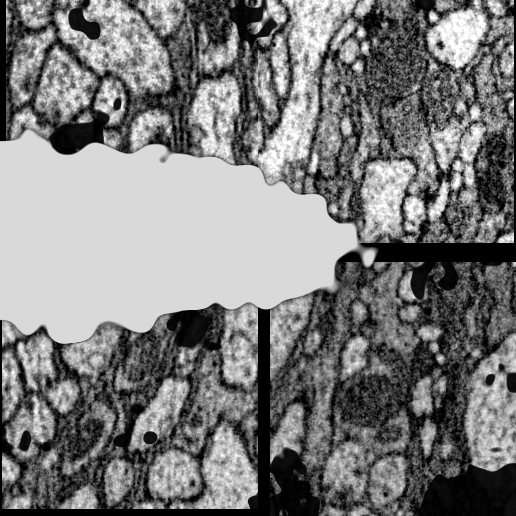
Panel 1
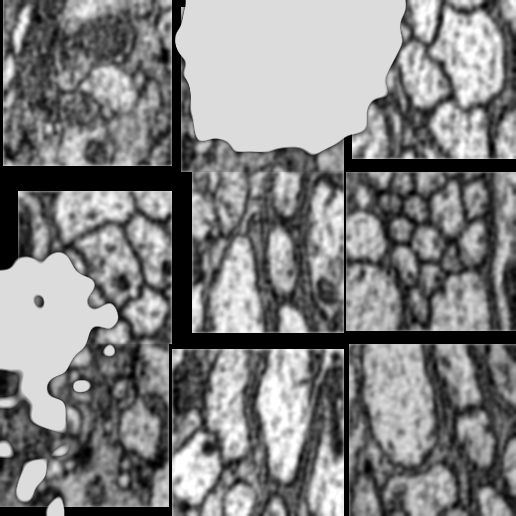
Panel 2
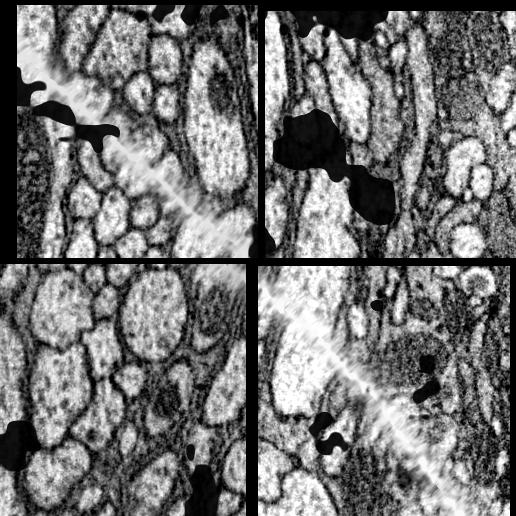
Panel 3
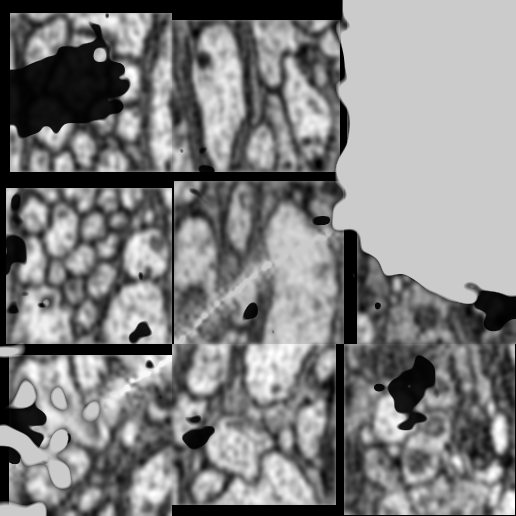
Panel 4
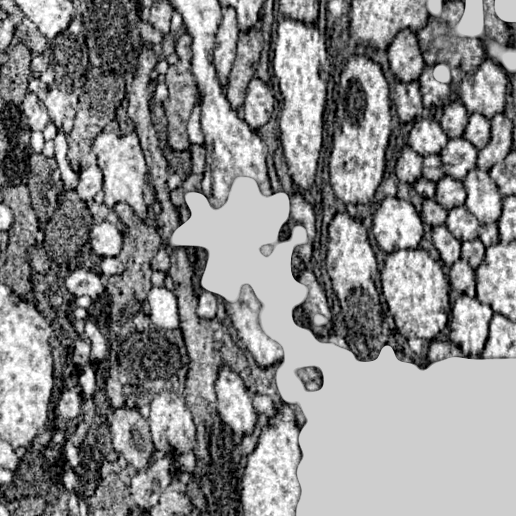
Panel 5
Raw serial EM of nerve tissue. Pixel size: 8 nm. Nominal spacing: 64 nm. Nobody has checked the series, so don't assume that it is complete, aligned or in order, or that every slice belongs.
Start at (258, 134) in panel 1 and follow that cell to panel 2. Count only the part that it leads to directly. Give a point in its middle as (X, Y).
(238, 502)

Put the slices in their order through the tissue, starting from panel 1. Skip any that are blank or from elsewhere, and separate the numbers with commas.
1, 5, 3, 4, 2

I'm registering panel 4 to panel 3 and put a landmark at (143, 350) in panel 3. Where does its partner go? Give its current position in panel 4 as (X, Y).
(129, 364)

